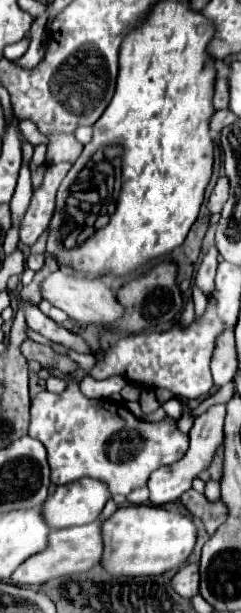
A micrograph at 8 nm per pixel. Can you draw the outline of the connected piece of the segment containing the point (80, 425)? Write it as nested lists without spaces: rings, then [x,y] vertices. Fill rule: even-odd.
[[[53,371],[53,375],[65,379],[69,387],[59,395],[43,391],[33,397],[29,437],[39,439],[45,445],[51,465],[51,481],[55,485],[93,477],[107,483],[111,495],[129,495],[133,489],[143,487],[155,469],[179,461],[189,449],[189,437],[177,429],[175,419],[165,417],[157,423],[141,421],[125,407],[125,403],[89,399],[65,373]]]

